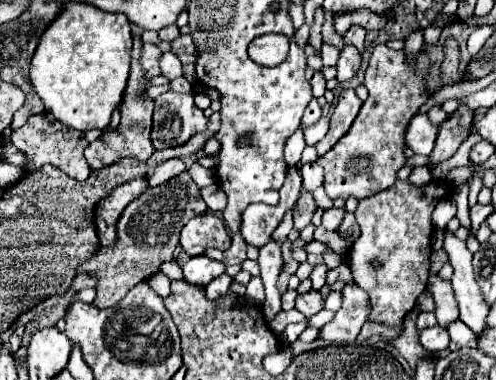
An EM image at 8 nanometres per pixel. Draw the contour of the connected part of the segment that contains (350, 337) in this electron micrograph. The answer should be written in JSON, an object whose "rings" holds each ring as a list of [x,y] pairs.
{"rings":[[[346,284],[342,294],[342,308],[336,312],[334,320],[322,328],[320,338],[332,344],[354,344],[362,324],[368,322],[368,294],[364,294],[364,290],[360,290],[356,284]]]}

